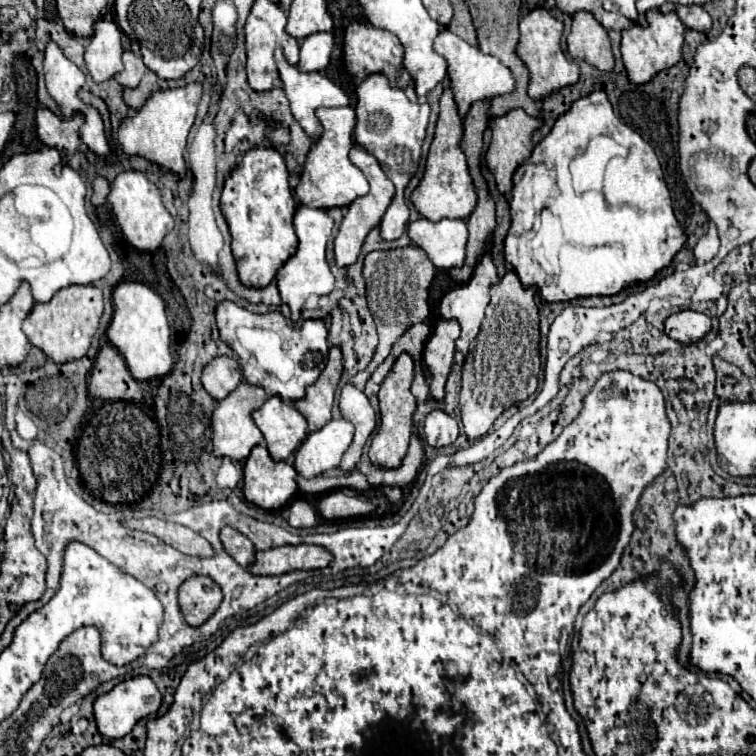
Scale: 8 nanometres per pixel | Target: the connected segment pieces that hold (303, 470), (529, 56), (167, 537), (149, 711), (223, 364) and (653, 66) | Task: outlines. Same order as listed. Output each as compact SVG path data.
M344 418L330 420L324 428L306 436L306 440L300 444L300 450L296 452L294 468L304 478L316 478L338 468L342 454L352 444L352 436L352 422Z
M536 8L536 10L532 10L530 14L526 14L520 20L520 42L518 42L516 52L530 70L528 94L534 100L542 100L548 94L578 82L578 74L580 74L578 64L566 60L566 56L564 56L564 52L560 48L562 30L564 30L564 24L560 20L556 20L546 8Z
M128 518L126 526L132 530L150 532L150 534L158 536L160 540L164 540L166 544L180 550L182 554L190 554L190 556L194 554L194 556L202 556L202 558L208 558L214 554L212 546L204 540L204 536L200 538L198 532L192 536L194 530L190 530L182 524L166 522L160 518Z
M136 676L136 678L124 680L116 684L110 692L96 698L94 716L96 716L98 732L106 738L124 738L126 734L132 732L138 720L154 716L160 706L162 706L162 694L150 676Z
M216 356L202 372L202 384L214 400L224 400L242 382L240 364L228 356Z
M650 10L648 26L634 24L632 28L622 32L622 60L628 70L630 82L644 84L650 82L658 72L678 64L682 60L682 46L684 46L684 24L680 22L676 12L662 14L660 10Z

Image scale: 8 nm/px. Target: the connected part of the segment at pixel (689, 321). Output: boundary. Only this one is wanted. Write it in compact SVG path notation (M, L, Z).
M692 310L672 314L664 324L664 332L680 344L696 344L710 330L712 330L710 318L700 312L692 312Z

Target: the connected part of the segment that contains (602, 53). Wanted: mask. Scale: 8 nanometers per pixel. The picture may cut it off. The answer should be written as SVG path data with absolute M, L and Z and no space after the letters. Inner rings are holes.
M576 12L572 16L572 32L568 36L568 54L572 58L586 60L598 70L604 70L604 72L614 70L614 56L612 56L608 32L588 12Z

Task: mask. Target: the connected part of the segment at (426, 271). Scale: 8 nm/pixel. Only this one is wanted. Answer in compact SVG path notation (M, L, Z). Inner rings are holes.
M406 246L406 248L394 248L394 250L384 250L384 252L370 252L364 258L364 278L366 278L366 298L368 298L368 308L372 312L372 318L378 326L378 348L372 358L372 362L356 374L350 382L364 390L364 384L368 382L370 374L386 360L390 354L392 344L414 324L426 322L430 316L430 304L428 304L428 288L434 278L434 264L430 258L420 250L418 246Z

